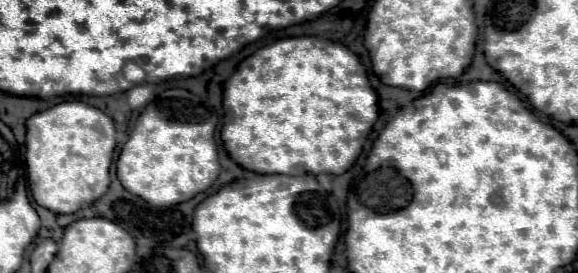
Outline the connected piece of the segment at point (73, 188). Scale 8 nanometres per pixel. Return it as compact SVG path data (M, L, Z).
M61 102L45 112L37 112L27 120L25 162L29 172L29 190L35 202L55 214L73 214L81 204L91 204L101 198L109 188L109 166L115 150L115 126L113 120L99 108L85 102Z

